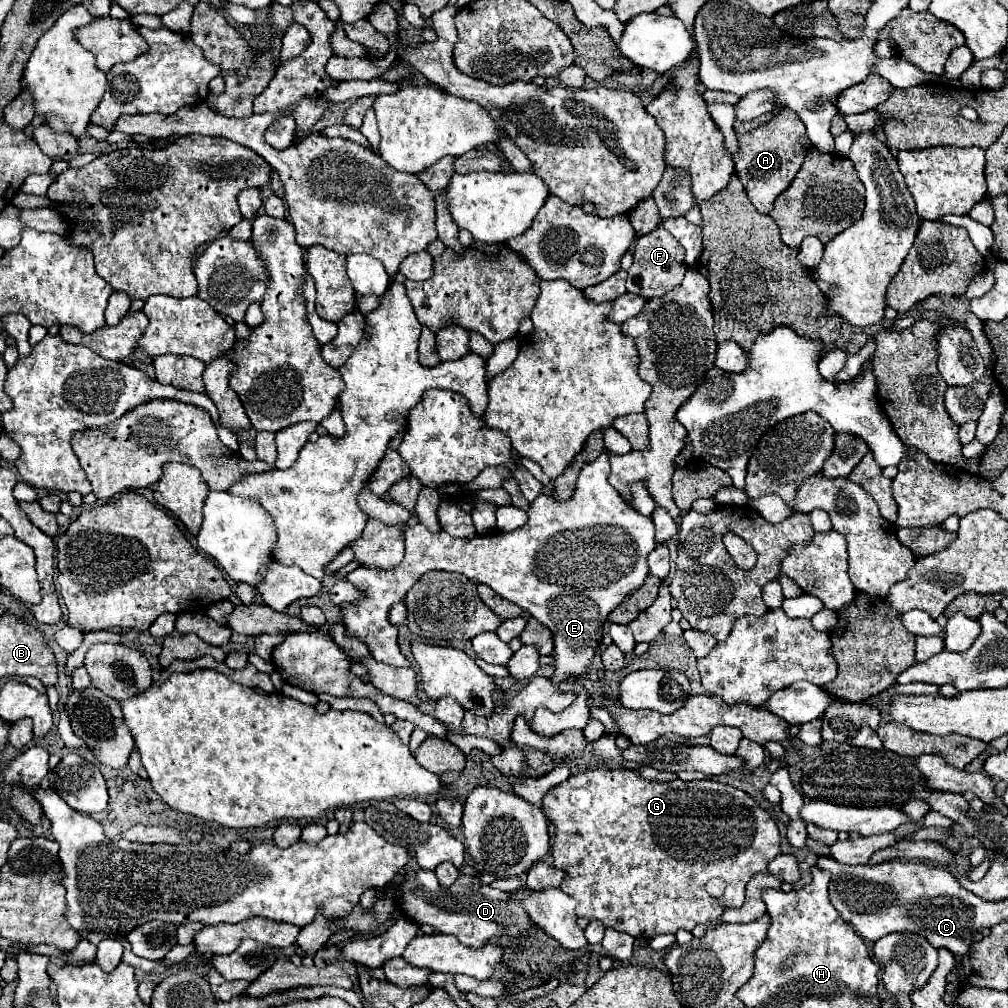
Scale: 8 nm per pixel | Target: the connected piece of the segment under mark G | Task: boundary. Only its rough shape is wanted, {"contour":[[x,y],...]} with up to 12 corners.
{"contour":[[585,770],[543,796],[577,916],[717,922],[779,854],[717,780]]}

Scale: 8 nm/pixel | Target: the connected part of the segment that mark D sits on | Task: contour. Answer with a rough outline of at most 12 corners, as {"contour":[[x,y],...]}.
{"contour":[[461,874],[405,882],[397,906],[471,948],[521,944],[535,926],[521,902]]}

